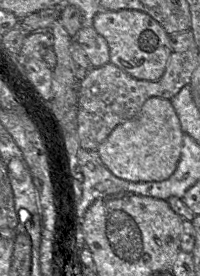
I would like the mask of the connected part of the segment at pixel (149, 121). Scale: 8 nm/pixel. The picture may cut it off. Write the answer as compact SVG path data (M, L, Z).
M151 97L132 119L116 126L97 152L106 168L129 182L161 182L176 170L181 155L183 131L170 100Z

